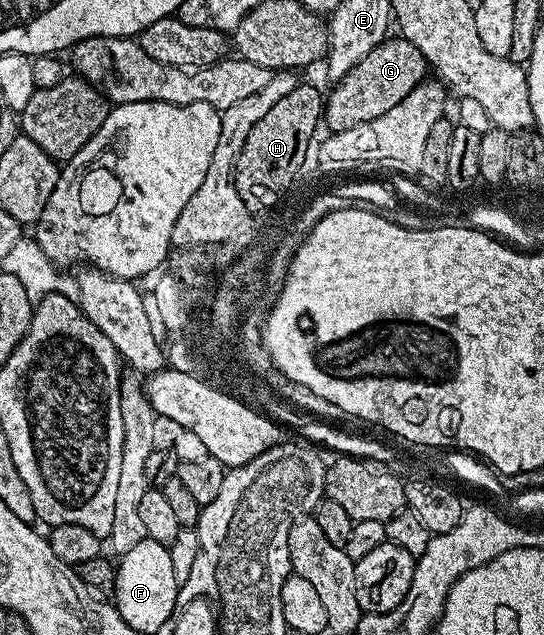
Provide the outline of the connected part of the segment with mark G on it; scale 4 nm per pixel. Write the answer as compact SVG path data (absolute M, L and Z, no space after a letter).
M389 37L379 43L362 61L346 73L344 79L335 84L332 96L327 96L324 104L323 122L328 123L327 130L345 131L354 129L354 125L362 125L366 121L374 121L374 117L382 117L382 113L390 113L402 97L406 97L420 83L425 82L429 74L428 62L422 53L410 41L403 37Z

